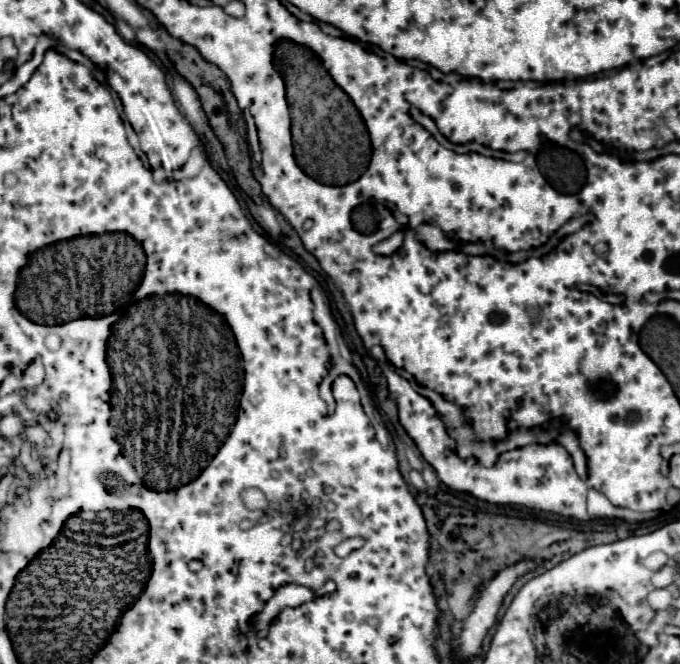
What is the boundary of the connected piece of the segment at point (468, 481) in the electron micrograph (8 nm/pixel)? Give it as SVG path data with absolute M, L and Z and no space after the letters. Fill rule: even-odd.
M398 402L398 418L404 430L408 432L408 436L416 442L424 460L428 460L434 466L440 480L448 488L456 492L472 494L490 504L516 504L516 506L528 506L542 512L560 514L566 518L588 520L584 482L578 478L570 460L570 454L562 446L530 444L524 448L504 452L500 458L492 460L492 468L484 468L482 464L464 464L464 460L454 452L456 450L454 440L446 434L442 420L438 418L436 410L432 410L432 404L430 404L430 416L404 416L402 402Z

